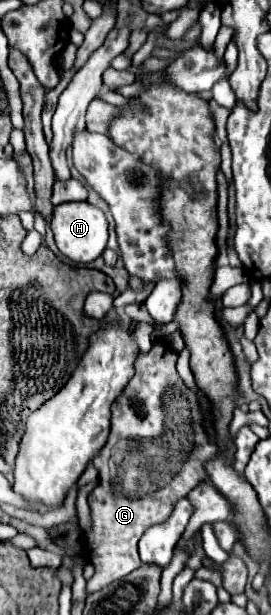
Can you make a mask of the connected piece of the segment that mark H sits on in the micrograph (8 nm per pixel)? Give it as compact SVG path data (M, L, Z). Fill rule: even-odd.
M86 201L56 205L54 215L50 217L50 229L54 233L54 241L56 241L56 247L60 249L60 253L76 263L92 263L106 249L106 241L108 241L106 215L98 207L94 207Z

